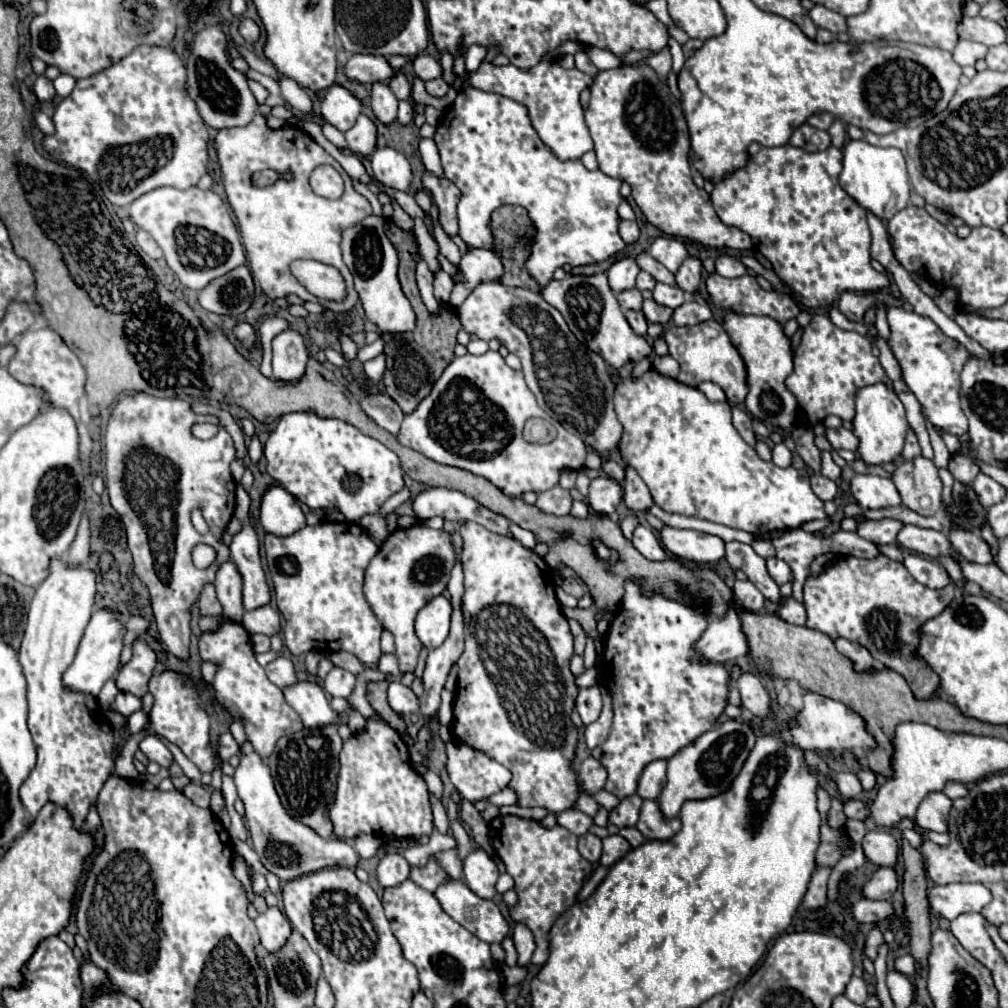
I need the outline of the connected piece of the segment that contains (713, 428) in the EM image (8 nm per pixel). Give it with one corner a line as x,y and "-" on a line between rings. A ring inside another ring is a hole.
612,366
610,374
616,378
614,408
624,426
620,456
626,466
632,466
640,474
650,488
654,502
666,512
704,518
716,524
752,532
756,536
772,530
798,528
808,520
828,518
824,512
824,502
810,488
810,474
806,470
796,470
794,466
778,468
772,466
772,462
760,460
756,450
748,446
732,426
732,406
728,402
714,404
698,388
662,376
654,368
644,372
640,378
620,378
618,370

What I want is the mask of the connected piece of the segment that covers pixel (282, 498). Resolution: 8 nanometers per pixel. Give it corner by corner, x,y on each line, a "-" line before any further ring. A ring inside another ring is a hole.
278,484
268,486
262,496
260,524
266,532
276,536
288,536
306,526
304,512
300,510
298,500

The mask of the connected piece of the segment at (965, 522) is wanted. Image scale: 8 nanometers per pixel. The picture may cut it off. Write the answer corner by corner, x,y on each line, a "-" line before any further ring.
954,482
952,488
952,504
948,506
948,518
950,524
954,528
960,530
980,530
988,520
988,510
980,504
974,488
970,484
962,484
962,482

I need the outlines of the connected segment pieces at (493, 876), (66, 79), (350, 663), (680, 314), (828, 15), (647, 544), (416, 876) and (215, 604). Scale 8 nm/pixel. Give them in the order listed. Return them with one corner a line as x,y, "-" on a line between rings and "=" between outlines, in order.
472,850
466,860
464,860
464,880
468,888
478,894
480,898
492,900
496,890
496,880
498,880
498,868
494,860
484,852
484,850
=
60,74
60,76
54,80
54,88
58,90
58,96
60,96
60,98
70,96
72,90
74,90
74,84
76,84
76,80
74,80
72,76
66,76
66,74
=
334,652
334,654
330,654
328,658
332,660
334,666
344,668
344,670
348,670
348,672
352,672
352,674
358,674
360,670
364,670
364,666
360,666
358,658
352,656
352,654
348,654
348,652
=
690,298
682,306
678,306
674,310
674,316
672,316
676,326
694,326
694,324
706,322
710,318
712,318
710,306
706,302
702,302
702,300
696,300
696,298
=
814,6
814,8
810,10
810,18
814,20
816,26
830,30
834,36
836,36
838,32
846,32
846,30
848,30
846,18
844,18
842,14
838,14
838,12
826,8
826,6
=
636,526
632,544
648,560
666,560
668,558
664,548
662,548
662,544
654,536
654,532
650,528
646,528
646,526
=
430,858
430,862
424,868
412,868
412,872
410,872
410,880
420,882
420,886
424,886
430,892
434,892
436,886
440,886
440,882
444,882
444,878
448,878
448,874
438,866
438,862
434,858
=
206,584
202,588
200,598
198,598
198,606
200,606
202,616
206,616
206,614
220,614
220,602
216,598
216,592
214,592
212,584

